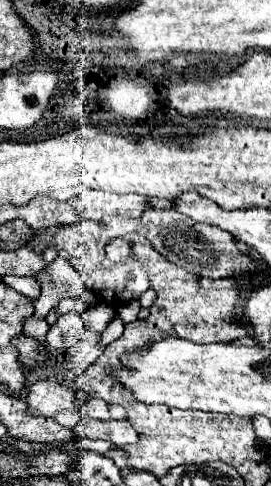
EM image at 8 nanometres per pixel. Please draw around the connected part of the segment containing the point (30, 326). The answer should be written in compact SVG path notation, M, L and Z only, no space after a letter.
M31 316L27 322L25 322L25 334L27 336L33 336L35 340L41 340L41 344L45 344L45 350L47 350L47 342L45 342L45 332L49 330L49 324L45 322L45 318L35 318Z

